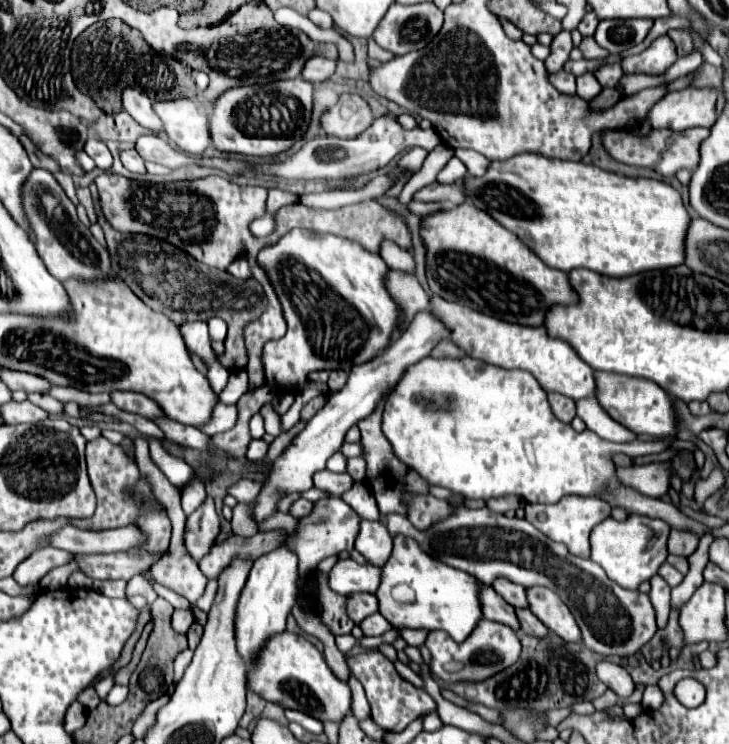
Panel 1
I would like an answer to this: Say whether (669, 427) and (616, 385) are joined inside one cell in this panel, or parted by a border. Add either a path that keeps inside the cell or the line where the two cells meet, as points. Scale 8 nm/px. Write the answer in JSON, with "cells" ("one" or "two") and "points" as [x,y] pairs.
{"cells":"one","points":[[622,412],[617,385]]}

